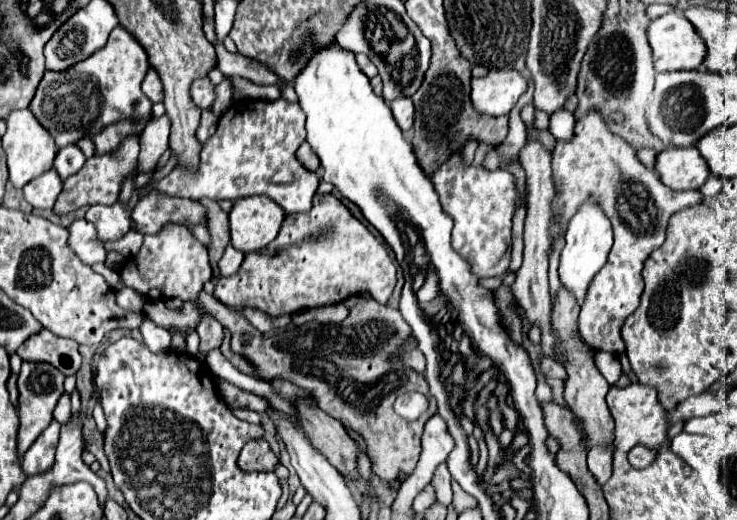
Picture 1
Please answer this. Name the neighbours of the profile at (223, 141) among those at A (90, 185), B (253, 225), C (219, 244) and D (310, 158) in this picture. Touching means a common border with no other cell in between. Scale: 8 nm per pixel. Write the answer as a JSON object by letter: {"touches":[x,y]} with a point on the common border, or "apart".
{"A":"apart","B":{"touches":[266,196]},"C":{"touches":[209,198]},"D":{"touches":[300,159]}}

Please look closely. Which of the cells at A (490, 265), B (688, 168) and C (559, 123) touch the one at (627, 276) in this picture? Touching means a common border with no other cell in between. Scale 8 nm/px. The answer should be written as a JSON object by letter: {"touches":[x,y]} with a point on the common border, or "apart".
{"A":"apart","B":{"touches":[675,190]},"C":{"touches":[571,136]}}

